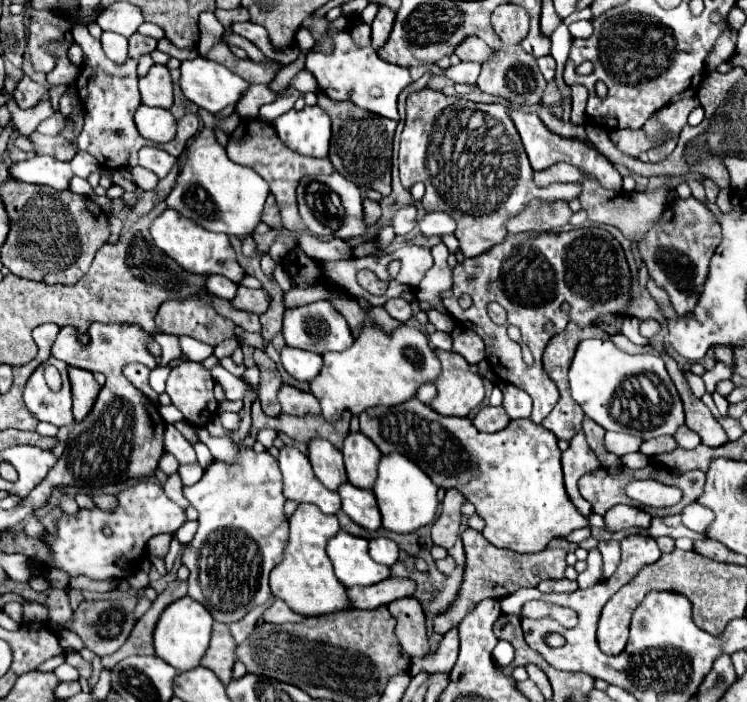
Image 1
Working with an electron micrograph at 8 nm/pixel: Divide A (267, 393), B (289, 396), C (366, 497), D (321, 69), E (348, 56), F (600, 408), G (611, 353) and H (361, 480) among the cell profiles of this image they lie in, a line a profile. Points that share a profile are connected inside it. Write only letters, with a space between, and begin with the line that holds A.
A
B
C
D E
F G
H

